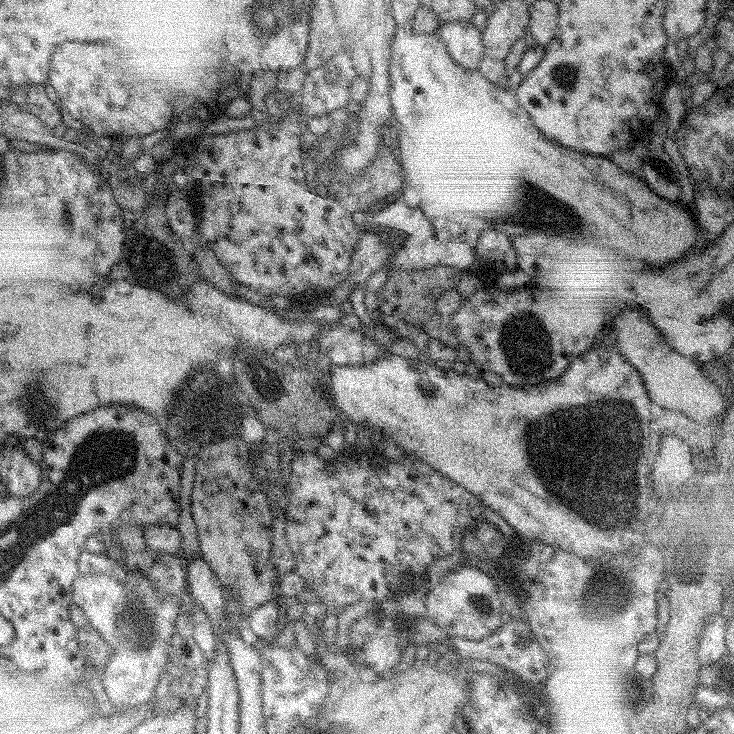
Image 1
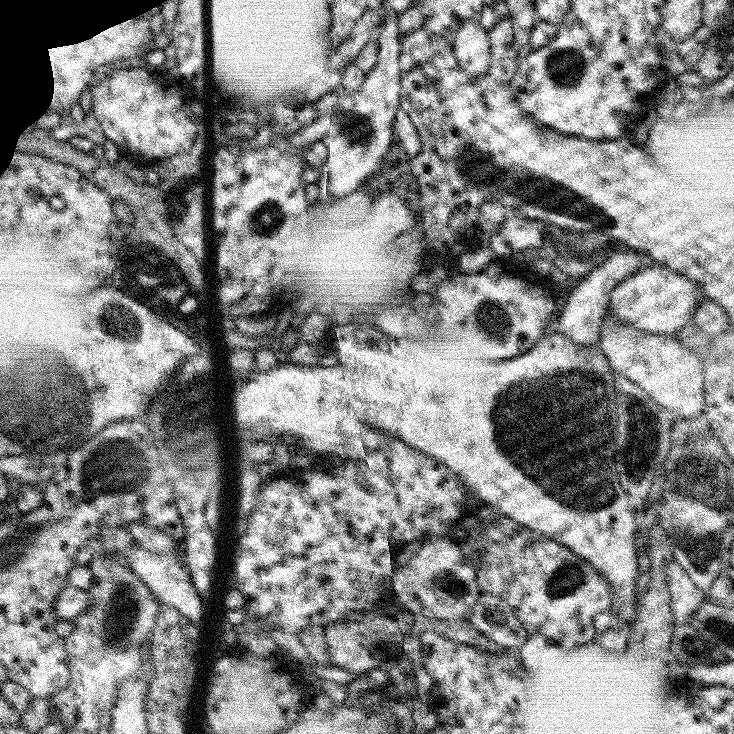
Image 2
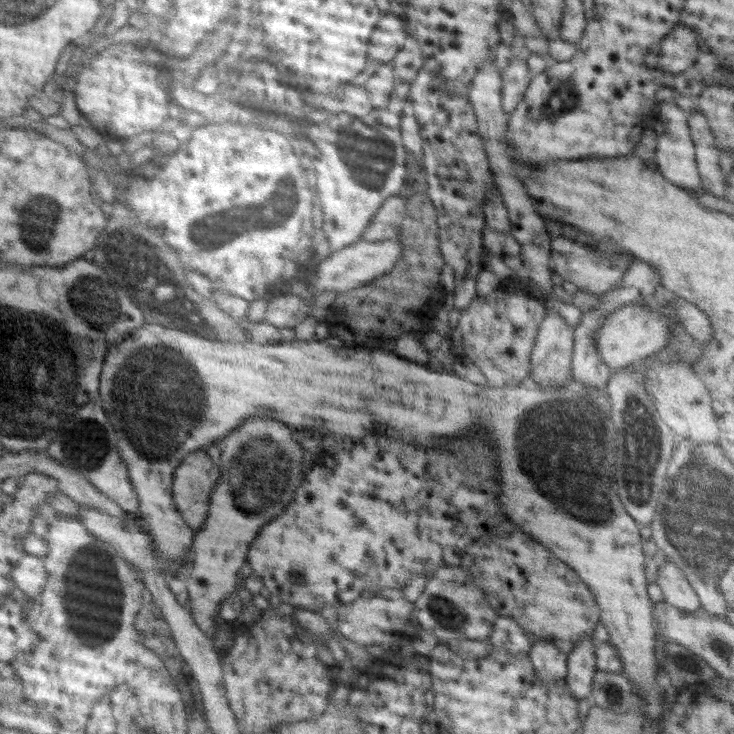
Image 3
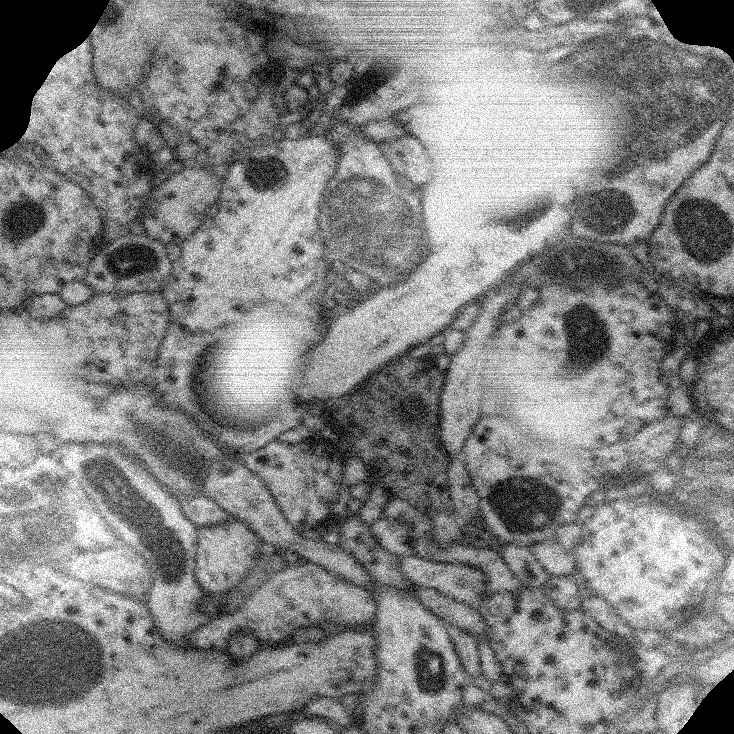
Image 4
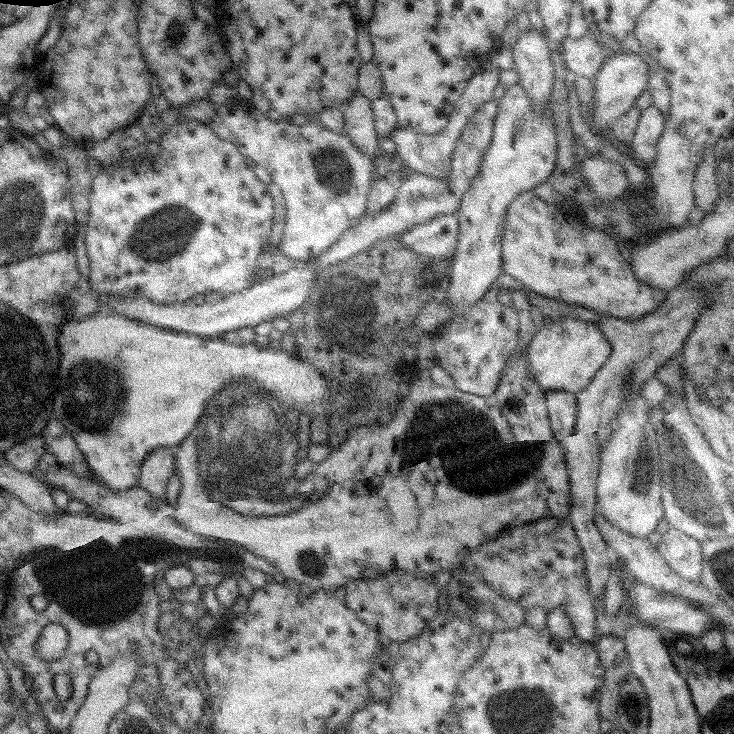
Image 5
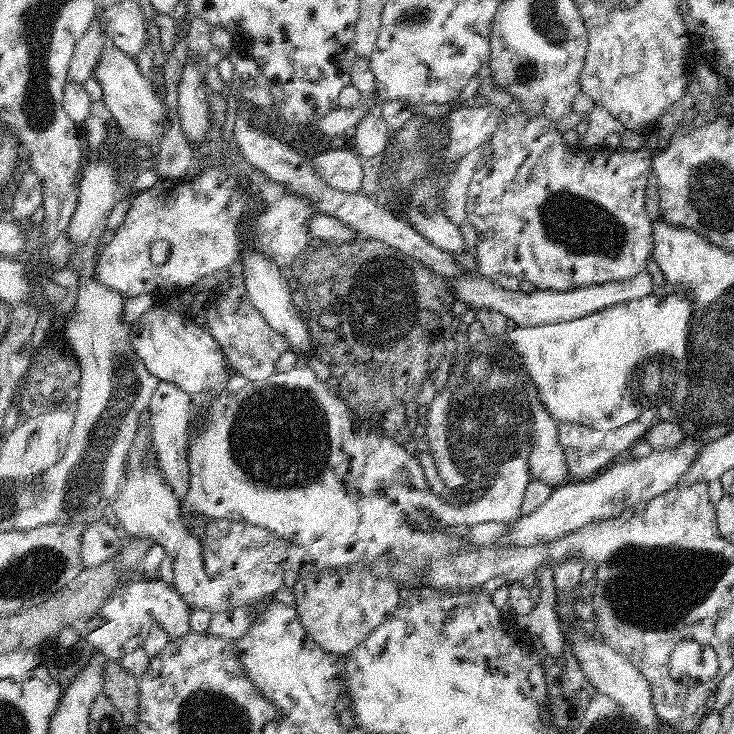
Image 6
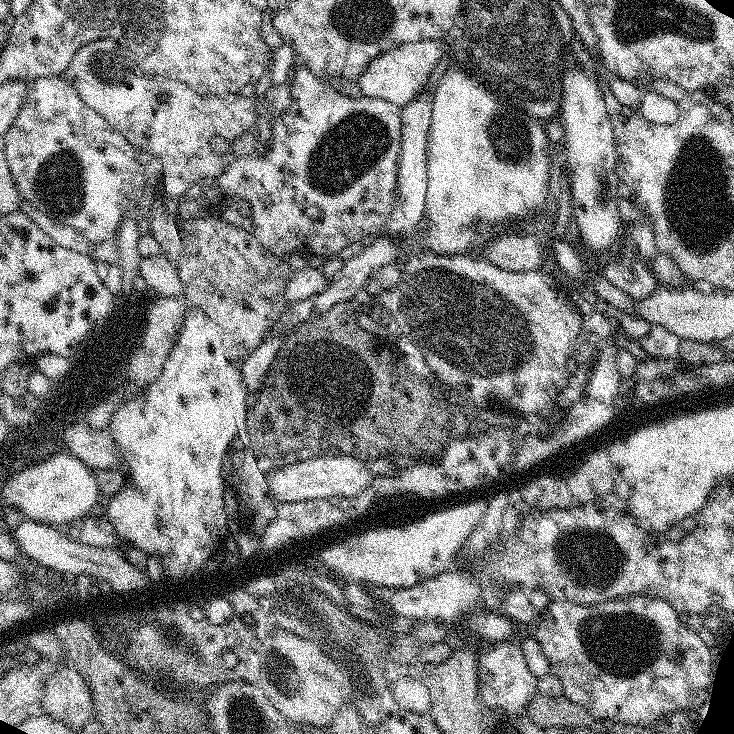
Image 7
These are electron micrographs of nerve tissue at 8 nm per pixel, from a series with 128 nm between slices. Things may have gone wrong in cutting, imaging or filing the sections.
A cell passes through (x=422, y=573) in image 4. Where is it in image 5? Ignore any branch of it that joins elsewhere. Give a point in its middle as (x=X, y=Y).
(x=430, y=154)

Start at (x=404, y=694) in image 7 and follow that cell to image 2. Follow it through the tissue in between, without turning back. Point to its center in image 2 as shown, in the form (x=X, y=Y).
(x=685, y=595)

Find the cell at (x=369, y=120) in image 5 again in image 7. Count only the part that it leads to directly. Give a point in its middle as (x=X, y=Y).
(x=160, y=275)

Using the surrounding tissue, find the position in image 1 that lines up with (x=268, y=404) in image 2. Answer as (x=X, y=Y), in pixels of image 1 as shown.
(x=313, y=392)

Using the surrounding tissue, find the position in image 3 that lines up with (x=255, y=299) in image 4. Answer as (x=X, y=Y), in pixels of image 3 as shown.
(x=394, y=495)

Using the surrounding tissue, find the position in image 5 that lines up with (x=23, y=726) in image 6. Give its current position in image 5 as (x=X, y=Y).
(x=714, y=713)

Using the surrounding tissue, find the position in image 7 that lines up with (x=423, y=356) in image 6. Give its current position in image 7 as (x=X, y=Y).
(x=391, y=362)

